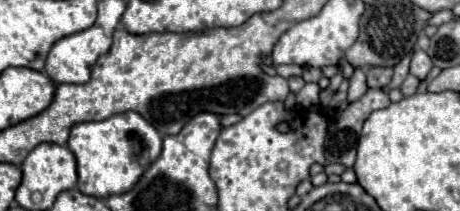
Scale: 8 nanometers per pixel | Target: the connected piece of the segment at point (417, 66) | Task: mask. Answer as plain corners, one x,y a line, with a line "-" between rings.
415,51
413,57
411,57
411,73
417,77
417,79
425,79
427,73
431,71
433,63
431,63
431,57
425,53
425,51

